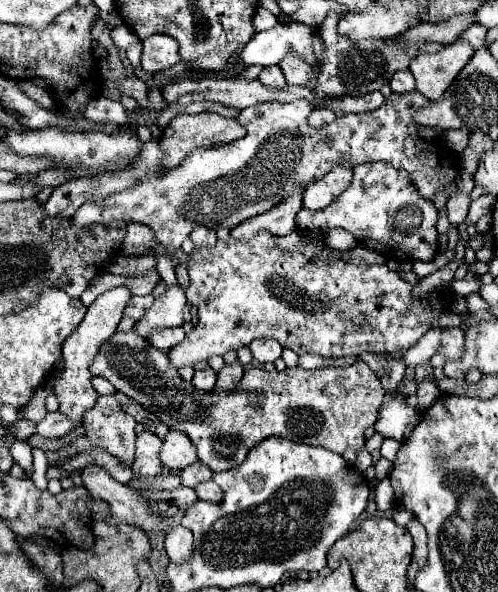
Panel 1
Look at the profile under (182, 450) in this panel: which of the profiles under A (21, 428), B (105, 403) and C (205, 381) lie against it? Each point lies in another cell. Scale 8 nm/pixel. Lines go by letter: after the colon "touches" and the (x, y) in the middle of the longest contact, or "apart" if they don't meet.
A: apart
B: apart
C: apart

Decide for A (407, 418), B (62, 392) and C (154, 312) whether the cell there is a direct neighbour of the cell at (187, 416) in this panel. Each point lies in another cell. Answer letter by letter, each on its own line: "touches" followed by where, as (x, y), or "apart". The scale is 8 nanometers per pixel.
A: touches (378, 410)
B: touches (97, 353)
C: touches (139, 334)

